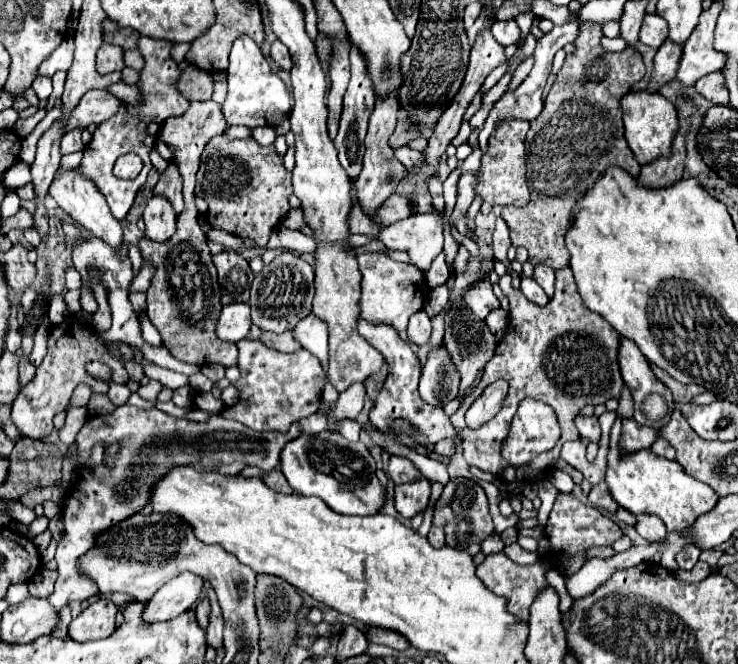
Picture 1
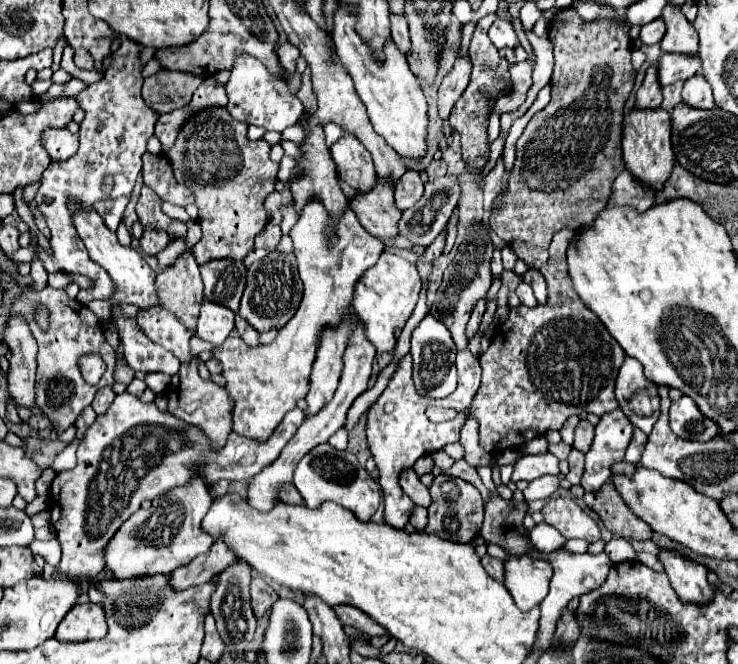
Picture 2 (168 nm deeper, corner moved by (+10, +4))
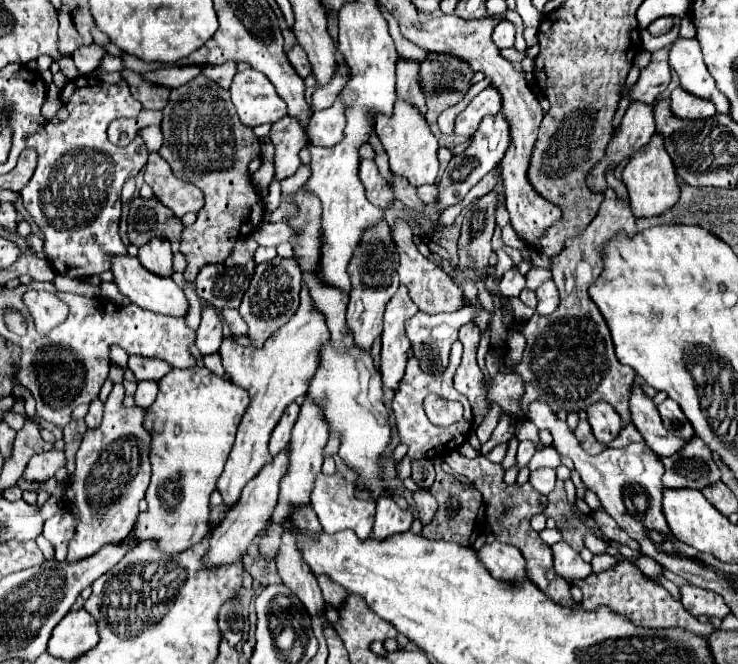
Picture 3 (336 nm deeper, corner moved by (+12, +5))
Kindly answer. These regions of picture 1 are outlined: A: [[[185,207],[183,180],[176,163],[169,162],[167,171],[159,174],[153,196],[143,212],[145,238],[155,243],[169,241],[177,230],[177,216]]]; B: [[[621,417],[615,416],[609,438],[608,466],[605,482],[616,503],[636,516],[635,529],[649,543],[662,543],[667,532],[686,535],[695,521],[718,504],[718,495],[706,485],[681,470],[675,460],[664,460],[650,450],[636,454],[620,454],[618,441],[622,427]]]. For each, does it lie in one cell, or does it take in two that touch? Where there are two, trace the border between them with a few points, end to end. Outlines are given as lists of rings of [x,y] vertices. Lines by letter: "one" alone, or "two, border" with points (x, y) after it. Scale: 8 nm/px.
A: two, border (153, 196), (163, 196), (171, 204), (172, 210), (177, 215)
B: two, border (636, 516), (641, 513), (653, 514), (663, 523), (667, 531)

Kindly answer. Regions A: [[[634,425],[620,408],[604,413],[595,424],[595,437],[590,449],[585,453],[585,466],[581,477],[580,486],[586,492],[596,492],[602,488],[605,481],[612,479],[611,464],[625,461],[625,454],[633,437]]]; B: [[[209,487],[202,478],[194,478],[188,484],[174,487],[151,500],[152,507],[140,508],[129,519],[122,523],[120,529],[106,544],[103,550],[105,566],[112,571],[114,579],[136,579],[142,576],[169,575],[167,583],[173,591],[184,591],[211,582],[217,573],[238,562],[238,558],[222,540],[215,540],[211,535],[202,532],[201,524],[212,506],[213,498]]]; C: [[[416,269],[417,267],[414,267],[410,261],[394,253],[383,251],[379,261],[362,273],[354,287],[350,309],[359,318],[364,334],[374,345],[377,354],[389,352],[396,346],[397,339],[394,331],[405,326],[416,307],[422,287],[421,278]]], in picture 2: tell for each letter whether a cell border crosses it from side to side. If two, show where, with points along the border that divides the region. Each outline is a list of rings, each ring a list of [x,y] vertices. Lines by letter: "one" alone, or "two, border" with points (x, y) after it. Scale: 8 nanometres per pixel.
A: one
B: two, border (215, 540), (207, 551), (174, 568), (169, 574)
C: one

